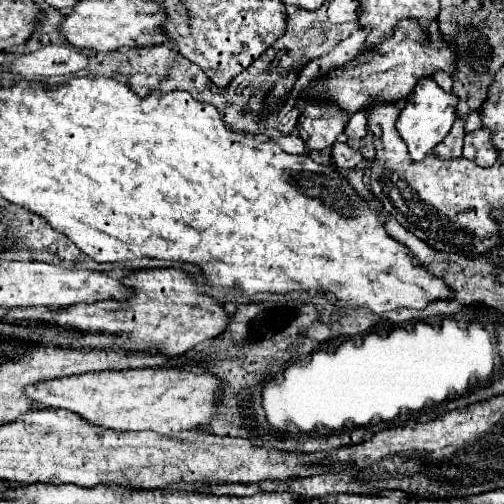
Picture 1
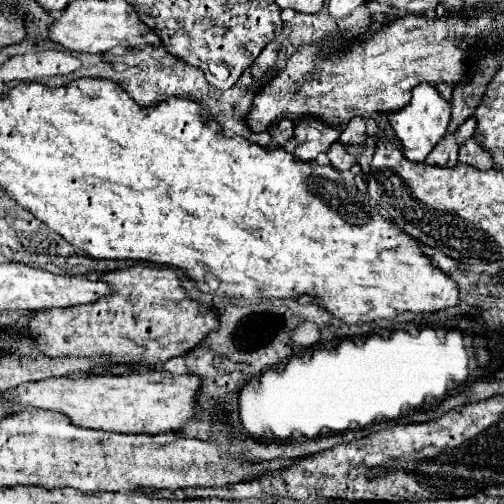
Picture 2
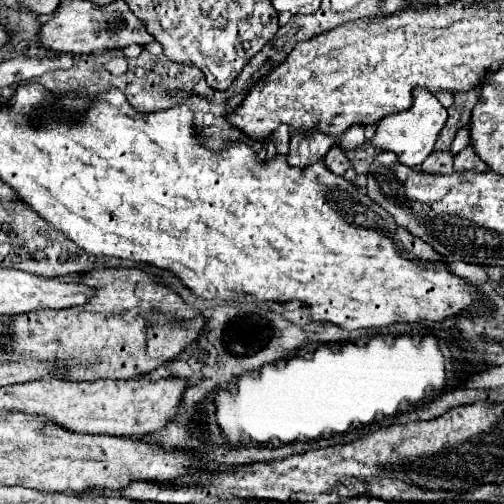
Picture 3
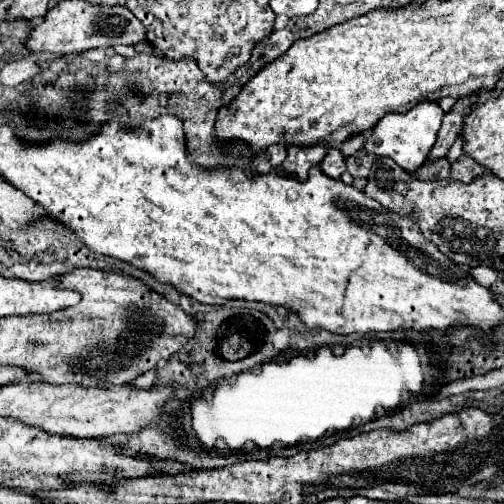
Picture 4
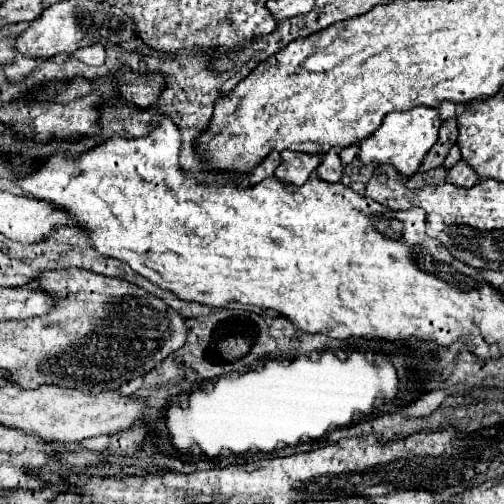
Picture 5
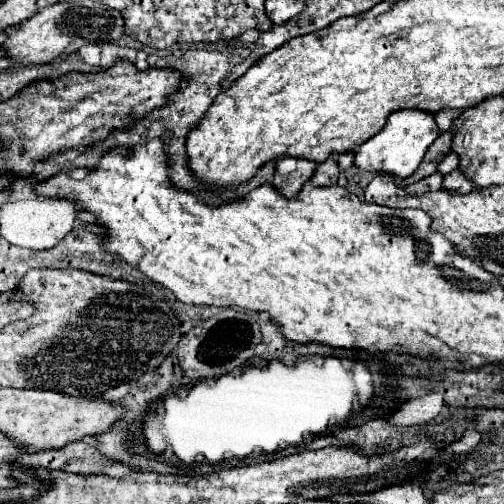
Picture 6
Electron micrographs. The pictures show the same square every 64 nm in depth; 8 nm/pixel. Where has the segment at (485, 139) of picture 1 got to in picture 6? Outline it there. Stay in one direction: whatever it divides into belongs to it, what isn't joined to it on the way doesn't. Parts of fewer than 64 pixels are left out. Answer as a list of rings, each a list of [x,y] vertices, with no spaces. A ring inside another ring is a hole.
[[[458,168],[452,170],[450,174],[444,176],[444,186],[446,190],[452,190],[452,192],[460,192],[460,194],[468,194],[472,192],[476,186],[468,180],[468,176],[464,176],[464,172],[460,172]]]

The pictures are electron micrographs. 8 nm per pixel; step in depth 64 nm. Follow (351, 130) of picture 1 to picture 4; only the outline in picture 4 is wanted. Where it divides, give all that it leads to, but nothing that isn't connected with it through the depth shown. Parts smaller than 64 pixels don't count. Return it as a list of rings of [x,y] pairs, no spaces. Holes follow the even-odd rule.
[[[354,134],[354,136],[350,136],[348,140],[344,140],[344,142],[340,144],[340,152],[342,152],[344,156],[352,156],[352,154],[356,154],[356,152],[362,148],[362,144],[364,144],[362,134]]]

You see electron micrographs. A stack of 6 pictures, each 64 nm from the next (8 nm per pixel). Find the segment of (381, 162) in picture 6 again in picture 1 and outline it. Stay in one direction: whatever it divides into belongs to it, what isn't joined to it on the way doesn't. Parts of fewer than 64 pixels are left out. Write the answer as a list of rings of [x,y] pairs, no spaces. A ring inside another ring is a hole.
[[[422,78],[416,84],[414,92],[410,94],[408,102],[404,104],[400,118],[396,120],[396,130],[402,136],[402,140],[406,142],[410,156],[414,160],[422,160],[428,152],[432,152],[432,148],[436,144],[440,144],[448,136],[454,120],[456,120],[456,94],[444,92],[434,82],[434,78]]]

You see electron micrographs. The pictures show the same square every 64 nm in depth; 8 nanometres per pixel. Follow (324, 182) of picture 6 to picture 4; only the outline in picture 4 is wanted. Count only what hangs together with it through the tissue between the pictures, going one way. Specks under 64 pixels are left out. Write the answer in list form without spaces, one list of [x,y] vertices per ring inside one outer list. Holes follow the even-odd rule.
[[[330,148],[328,154],[324,156],[324,160],[320,162],[320,168],[324,174],[328,174],[332,178],[340,178],[342,172],[346,172],[346,160],[338,148]]]

